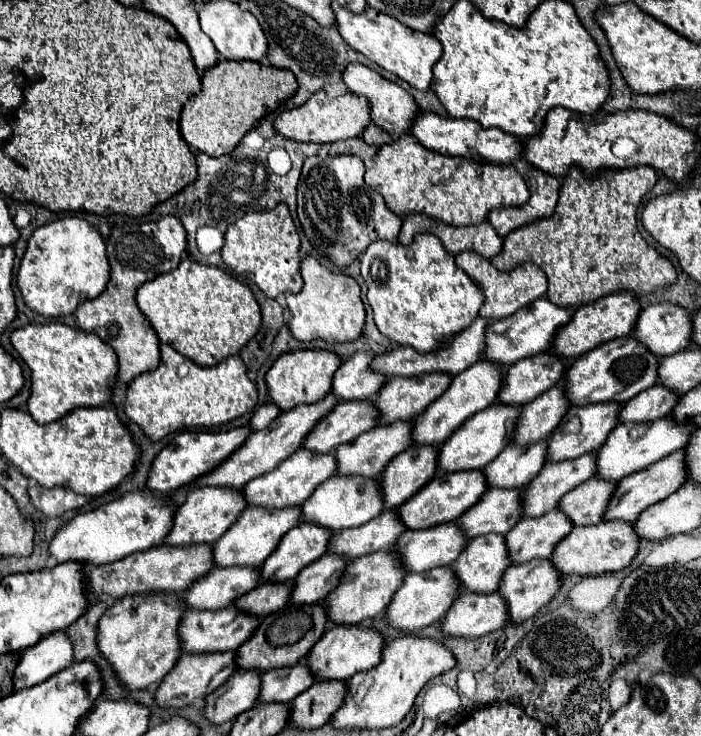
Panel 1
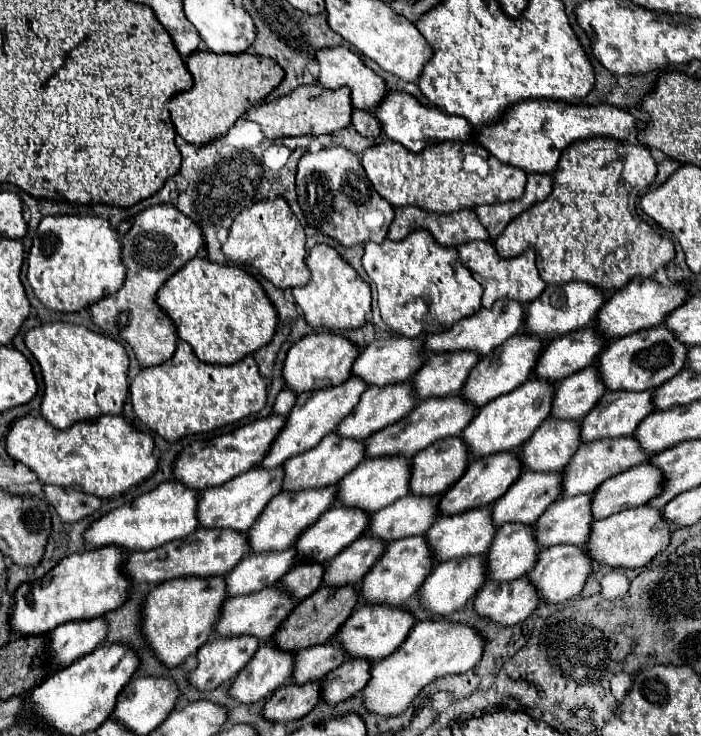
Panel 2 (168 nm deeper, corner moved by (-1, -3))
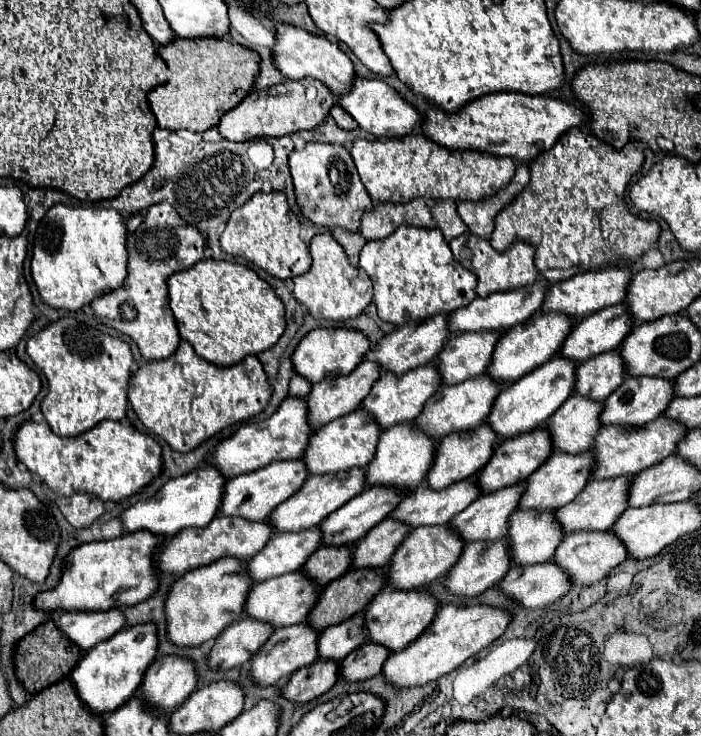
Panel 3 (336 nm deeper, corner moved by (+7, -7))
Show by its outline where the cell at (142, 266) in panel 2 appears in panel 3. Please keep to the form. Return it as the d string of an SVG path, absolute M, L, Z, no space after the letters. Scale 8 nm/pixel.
M152 204L140 228L128 234L128 276L118 290L112 290L90 304L94 318L126 336L130 336L144 360L170 358L178 348L180 334L168 306L166 280L178 270L194 266L204 258L204 238L196 226L186 224L178 212L166 204Z

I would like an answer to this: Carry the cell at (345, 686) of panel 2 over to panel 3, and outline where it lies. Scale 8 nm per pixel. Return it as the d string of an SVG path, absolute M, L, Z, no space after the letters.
M364 642L358 650L348 654L340 662L340 678L344 682L364 682L380 674L384 660L388 658L388 650L384 646Z

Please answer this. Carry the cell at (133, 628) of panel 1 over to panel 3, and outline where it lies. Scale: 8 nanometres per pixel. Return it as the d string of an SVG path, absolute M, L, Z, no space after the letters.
M222 558L186 572L170 586L166 594L164 612L168 642L178 648L190 648L216 638L226 626L242 618L242 608L250 586L252 580L246 576L244 562L238 558Z

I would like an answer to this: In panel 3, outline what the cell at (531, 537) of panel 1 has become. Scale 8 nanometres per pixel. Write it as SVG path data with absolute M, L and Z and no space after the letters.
M632 476L588 482L586 488L582 490L582 494L578 494L578 498L574 498L574 502L570 502L570 504L566 504L554 512L564 534L572 534L578 530L598 530L598 532L608 530L616 522L616 518L628 508L628 486L630 486L630 482L632 482Z

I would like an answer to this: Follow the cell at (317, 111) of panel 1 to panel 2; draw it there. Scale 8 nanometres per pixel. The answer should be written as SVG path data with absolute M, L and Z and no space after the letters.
M306 84L294 88L286 96L280 96L278 100L270 100L260 106L248 108L244 118L260 124L262 134L270 140L276 140L286 136L304 136L304 134L318 136L342 130L350 126L350 114L352 114L352 102L350 102L350 90L346 86L336 90L326 90L318 84Z

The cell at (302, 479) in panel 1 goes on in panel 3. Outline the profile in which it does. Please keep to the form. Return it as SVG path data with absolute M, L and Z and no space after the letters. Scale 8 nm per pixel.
M358 408L358 410L354 410L354 414L346 414L338 420L328 422L320 430L316 430L310 436L304 456L300 460L304 462L310 476L324 476L324 474L346 472L352 468L366 468L368 462L376 454L378 436L380 436L378 424L364 410Z

